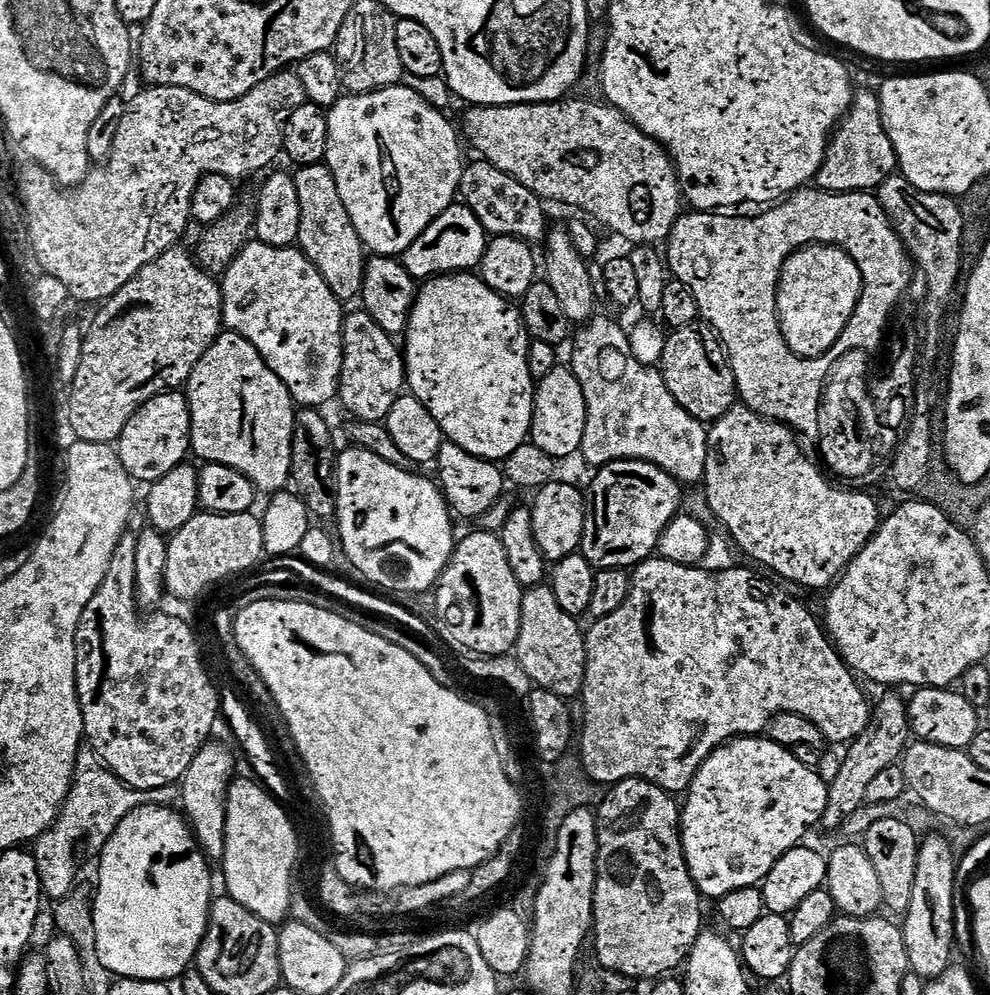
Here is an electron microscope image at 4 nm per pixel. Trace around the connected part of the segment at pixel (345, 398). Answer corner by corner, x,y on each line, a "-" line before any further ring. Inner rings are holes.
363,310
349,311
344,318
344,357
340,371
339,403
344,403
344,408
357,421
376,423
387,421
390,406
398,402
398,398
405,391
406,377
404,375
404,354
398,347
397,341
370,318
370,314

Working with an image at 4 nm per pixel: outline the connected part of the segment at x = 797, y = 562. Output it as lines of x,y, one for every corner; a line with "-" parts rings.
737,402
733,405
732,411
726,413
724,417
720,417
715,423
708,428
708,453
706,454
706,470
704,471
704,479
702,481
702,489
708,495
708,508
724,523
724,528
730,535
736,539
736,544
749,556
752,560
757,560
764,568
769,568
772,572
777,572
784,580
789,580
792,584
801,584
804,588
821,588
827,590
839,580
840,575
844,573
844,569
848,567
861,550
863,550
866,542
872,535
876,533
877,528
882,523
882,511
864,492
851,492
848,488
839,488
823,471
812,465
813,461
802,449
800,449
800,441
795,432
791,428
787,428
784,424
779,424
773,420
760,416
757,412
751,412
745,408
743,404

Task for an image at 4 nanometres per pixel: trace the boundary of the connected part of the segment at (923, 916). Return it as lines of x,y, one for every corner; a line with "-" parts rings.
944,836
923,837
918,850
918,870
914,870
914,895
910,910
902,917
908,967
919,976
935,978
953,963
952,947
956,944
956,864
951,844

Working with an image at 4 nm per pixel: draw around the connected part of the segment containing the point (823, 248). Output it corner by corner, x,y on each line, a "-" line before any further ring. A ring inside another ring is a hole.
811,244
792,253
783,264
776,288
776,316
786,344
811,360
831,353
857,308
863,288
857,263
836,245

